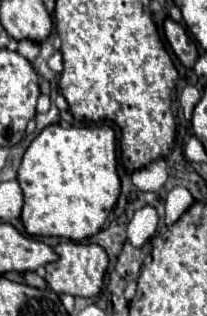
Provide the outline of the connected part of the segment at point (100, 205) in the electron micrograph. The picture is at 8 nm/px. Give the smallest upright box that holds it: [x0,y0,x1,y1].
[17,124,121,242]

